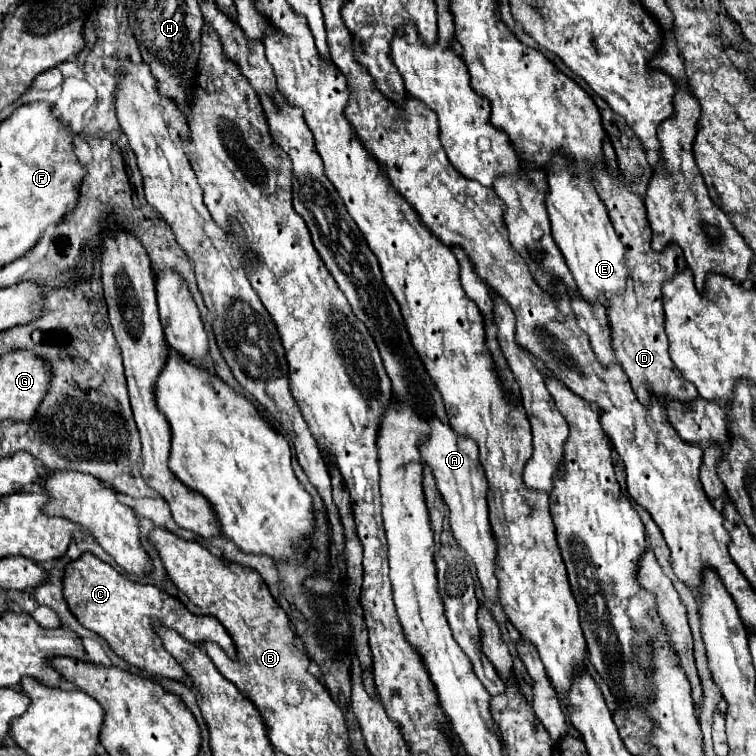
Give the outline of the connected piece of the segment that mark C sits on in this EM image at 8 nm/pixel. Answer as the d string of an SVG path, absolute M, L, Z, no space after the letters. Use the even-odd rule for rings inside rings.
M83 552L77 560L71 560L65 566L63 576L63 598L67 600L67 606L75 614L75 618L91 632L99 634L107 640L109 648L121 656L131 666L159 676L159 678L171 678L185 682L183 668L163 650L161 640L151 628L151 618L157 618L163 626L177 630L185 640L193 644L203 644L205 640L217 642L227 656L235 656L235 646L227 630L221 626L221 622L215 616L195 616L191 614L177 598L169 596L167 592L149 586L133 582L131 578L121 576L113 566L103 564L99 558L95 558L91 552Z

